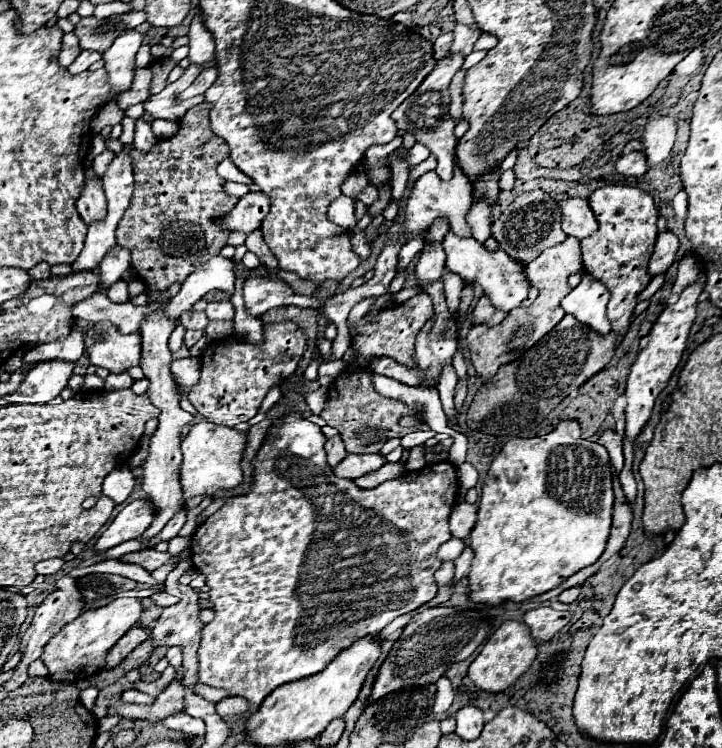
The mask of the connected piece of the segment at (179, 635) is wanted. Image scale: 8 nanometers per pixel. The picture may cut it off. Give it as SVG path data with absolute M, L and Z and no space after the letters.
M185 559L185 561L181 561L169 575L167 575L167 579L165 579L165 591L169 593L169 595L175 595L175 597L179 597L179 603L177 605L171 605L171 607L165 607L163 609L163 613L161 613L161 617L157 619L157 623L155 623L155 627L153 627L153 641L155 641L155 647L171 647L171 645L177 645L177 647L181 647L181 651L183 651L183 667L185 667L185 681L187 681L187 687L193 687L193 683L197 681L197 659L195 659L195 651L197 651L197 647L199 647L199 637L201 637L201 627L203 627L203 623L199 621L199 605L197 605L197 601L199 601L199 597L197 597L197 593L189 587L189 585L181 585L179 583L179 577L187 571L187 569L191 569L193 565L191 565L191 559Z

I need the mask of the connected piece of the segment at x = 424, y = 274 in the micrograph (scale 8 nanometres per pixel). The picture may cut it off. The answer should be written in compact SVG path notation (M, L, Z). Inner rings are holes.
M441 243L427 245L421 251L421 257L415 265L415 285L419 287L419 291L423 291L423 283L437 281L441 277L443 265L445 265L445 257L443 257Z

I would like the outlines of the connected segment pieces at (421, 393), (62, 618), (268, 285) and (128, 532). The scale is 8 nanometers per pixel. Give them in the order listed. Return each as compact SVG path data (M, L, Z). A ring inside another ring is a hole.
M371 373L373 389L385 397L393 397L401 403L405 403L409 409L419 411L423 423L435 431L435 433L447 433L447 419L441 409L439 393L437 389L421 389L421 387L409 387L405 383L399 383L395 379Z
M61 577L59 583L57 583L57 587L59 587L59 589L53 591L53 593L49 593L47 599L37 607L35 617L33 617L29 629L23 633L23 641L21 641L21 647L19 647L21 653L23 653L23 657L21 657L17 669L15 669L15 675L3 685L7 691L13 691L13 689L17 689L19 685L23 685L23 683L27 681L27 677L29 677L29 675L27 675L27 665L29 665L31 661L39 659L39 655L41 655L41 651L43 651L43 645L49 641L49 637L55 635L65 623L73 621L73 619L83 611L83 605L79 605L79 601L81 601L81 593L79 593L79 589L77 589L73 577ZM61 581L71 581L71 585L63 585Z
M273 277L247 279L241 291L245 301L245 311L253 317L281 305L297 305L297 307L311 307L311 309L321 307L321 301L317 297L295 295L283 281L277 281Z
M131 501L119 511L119 515L105 529L105 533L101 537L97 537L97 541L91 545L91 549L101 553L123 541L137 539L139 533L143 533L143 529L147 529L147 525L151 525L151 503L149 501Z

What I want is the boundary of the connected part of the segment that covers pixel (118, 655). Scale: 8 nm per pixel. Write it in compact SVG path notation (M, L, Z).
M131 627L113 647L111 647L111 651L107 653L107 669L111 669L111 667L115 667L115 665L119 665L139 643L143 643L145 639L147 639L147 629L143 629L143 627Z

